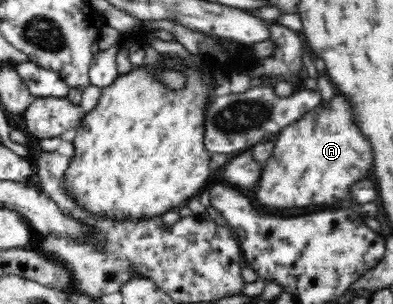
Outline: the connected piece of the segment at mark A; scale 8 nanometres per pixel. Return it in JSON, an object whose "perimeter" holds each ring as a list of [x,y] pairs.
{"perimeter":[[[334,95],[330,101],[326,104],[317,106],[314,110],[308,111],[299,121],[285,127],[283,131],[273,140],[274,149],[271,153],[271,157],[262,163],[261,173],[259,173],[259,179],[257,179],[257,191],[253,193],[252,203],[257,205],[259,209],[295,209],[295,207],[309,207],[309,205],[315,205],[313,209],[317,209],[317,205],[331,205],[335,204],[337,199],[350,199],[349,187],[359,181],[359,179],[367,178],[369,171],[371,171],[371,163],[373,163],[373,152],[371,152],[371,146],[367,139],[358,131],[357,125],[353,122],[351,114],[349,114],[349,104],[345,103],[345,98],[341,95]]]}

